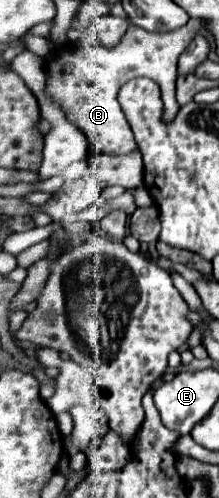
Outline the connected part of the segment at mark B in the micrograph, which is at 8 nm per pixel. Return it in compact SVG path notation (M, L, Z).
M190 19L186 27L170 33L150 33L130 25L130 35L122 39L120 47L60 47L52 53L52 61L48 63L46 91L60 105L68 121L72 121L78 129L86 133L92 151L124 155L126 151L132 151L136 143L130 125L126 123L126 117L122 113L122 107L118 105L120 87L134 77L148 77L156 81L162 89L164 121L170 123L180 109L176 101L176 63L180 53L190 45L198 29L202 29L202 25L196 19Z

